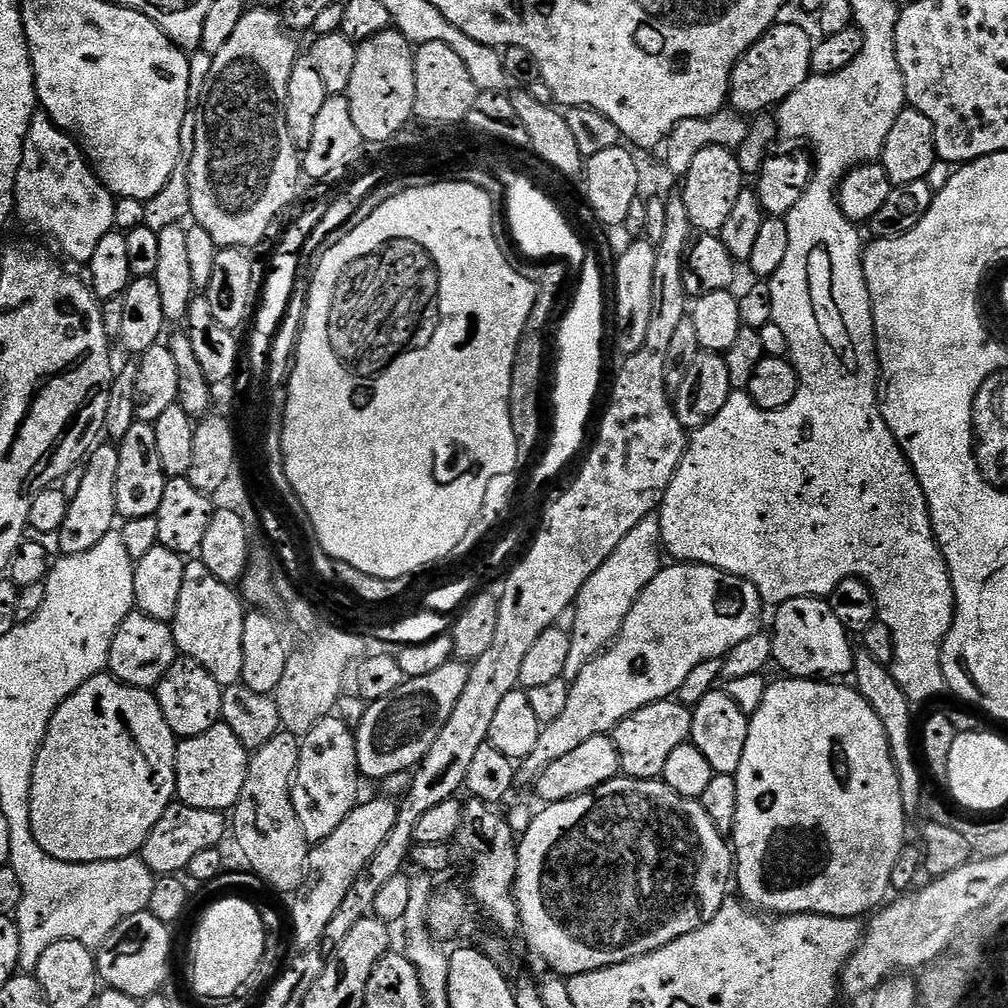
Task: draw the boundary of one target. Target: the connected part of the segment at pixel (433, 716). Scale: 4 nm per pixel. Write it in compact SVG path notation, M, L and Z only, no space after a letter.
M451 659L446 666L433 670L430 674L422 674L422 678L407 678L394 694L386 694L386 698L371 701L364 712L364 717L360 720L360 725L355 725L356 733L356 753L358 754L358 766L361 777L377 782L383 782L390 775L399 772L407 773L415 769L421 758L434 746L434 738L446 726L446 718L454 714L454 706L458 703L458 698L462 698L462 690L466 690L466 678L468 677L469 665L463 660Z

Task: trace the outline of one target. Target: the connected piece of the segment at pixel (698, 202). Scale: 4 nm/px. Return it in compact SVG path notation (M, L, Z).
M707 144L702 150L698 150L698 154L694 154L694 162L690 162L688 172L682 178L684 205L686 214L690 214L693 229L704 234L719 233L738 194L745 191L744 172L736 161L736 154L733 149L717 144Z

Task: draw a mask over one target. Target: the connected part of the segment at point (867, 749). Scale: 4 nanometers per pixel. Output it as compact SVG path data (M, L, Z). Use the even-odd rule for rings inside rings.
M820 678L780 679L784 680L771 681L768 684L762 704L758 706L756 712L751 713L746 742L742 750L742 762L735 774L738 796L730 844L734 849L734 884L735 887L736 884L740 887L739 899L761 913L776 916L797 916L803 912L813 912L815 916L863 917L863 912L871 913L885 903L884 895L892 888L890 874L894 870L894 862L898 862L898 854L902 854L902 850L906 847L906 840L904 840L906 813L886 730L878 714L874 714L872 707L860 697L855 687L843 688L840 685L843 683L825 682Z

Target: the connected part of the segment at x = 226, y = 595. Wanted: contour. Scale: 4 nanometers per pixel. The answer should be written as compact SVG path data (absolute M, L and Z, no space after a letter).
M198 558L185 563L182 598L178 598L178 610L170 622L174 642L179 655L194 658L194 662L205 668L210 678L214 678L214 682L221 686L242 681L242 626L245 615L245 601L233 585L214 578L214 574L210 574L210 570L206 570Z

